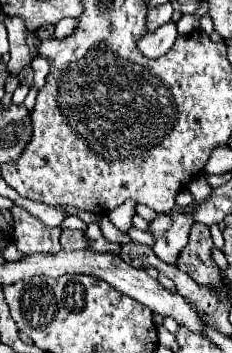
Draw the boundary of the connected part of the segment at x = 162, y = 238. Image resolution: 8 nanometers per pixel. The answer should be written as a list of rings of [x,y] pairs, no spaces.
[[[174,213],[174,215],[158,215],[156,219],[148,221],[150,233],[154,235],[152,251],[164,261],[174,265],[176,255],[188,243],[190,227],[194,225],[192,213]]]

